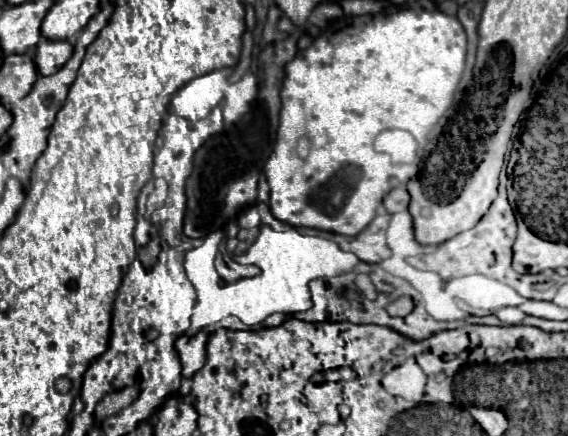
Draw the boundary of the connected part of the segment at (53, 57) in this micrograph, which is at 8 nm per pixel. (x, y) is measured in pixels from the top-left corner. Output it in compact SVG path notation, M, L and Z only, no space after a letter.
M41 38L35 48L35 68L41 76L55 74L67 58L71 58L69 42L47 42L47 38Z

